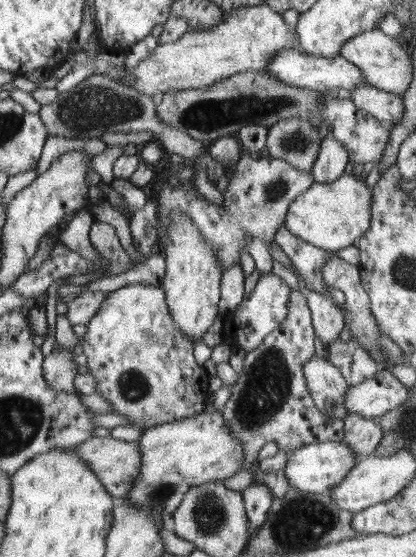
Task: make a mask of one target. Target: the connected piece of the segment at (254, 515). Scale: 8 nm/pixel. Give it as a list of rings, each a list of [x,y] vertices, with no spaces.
[[[253,484],[247,486],[243,491],[245,509],[249,517],[249,537],[255,536],[267,520],[267,513],[272,504],[273,495],[271,489],[265,485]]]

